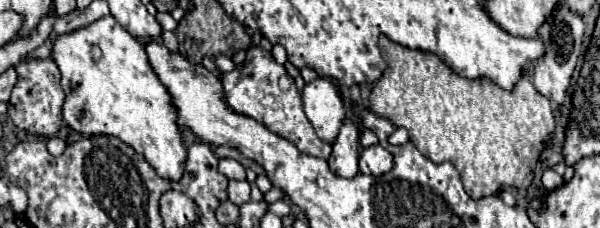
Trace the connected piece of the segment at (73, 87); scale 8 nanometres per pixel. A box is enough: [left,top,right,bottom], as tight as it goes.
[52,16,188,178]

